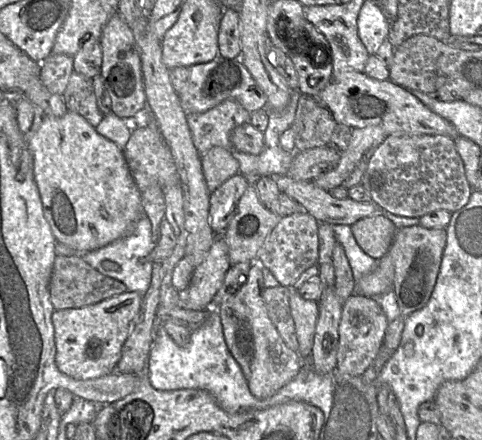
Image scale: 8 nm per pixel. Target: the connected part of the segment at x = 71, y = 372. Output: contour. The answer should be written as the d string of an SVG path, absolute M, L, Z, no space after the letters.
M126 291L99 303L81 308L54 310L55 364L60 372L77 380L91 380L115 370L131 328L136 321L143 296Z

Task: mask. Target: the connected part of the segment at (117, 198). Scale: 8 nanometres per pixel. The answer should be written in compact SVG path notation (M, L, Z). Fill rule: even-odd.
M68 111L62 117L44 117L42 124L32 139L28 142L29 150L33 155L34 179L39 190L43 205L43 213L51 232L58 243L70 247L78 253L93 251L102 248L132 231L139 218L144 214L142 208L142 193L139 191L126 164L123 151L109 139L97 133L96 129L82 116Z

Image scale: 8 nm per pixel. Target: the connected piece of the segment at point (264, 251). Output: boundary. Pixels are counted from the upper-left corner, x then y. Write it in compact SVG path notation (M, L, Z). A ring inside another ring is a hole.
M306 211L282 217L258 250L256 262L269 269L280 285L291 288L305 270L318 262L318 227L319 222Z

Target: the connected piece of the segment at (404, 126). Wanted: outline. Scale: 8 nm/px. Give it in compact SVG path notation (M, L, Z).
M353 69L342 70L333 75L328 85L321 91L317 99L328 108L337 124L344 124L351 128L363 128L370 125L380 125L386 136L391 134L408 135L444 135L455 139L459 136L456 128L446 119L431 111L408 89L395 84L391 80L377 80L364 72Z

